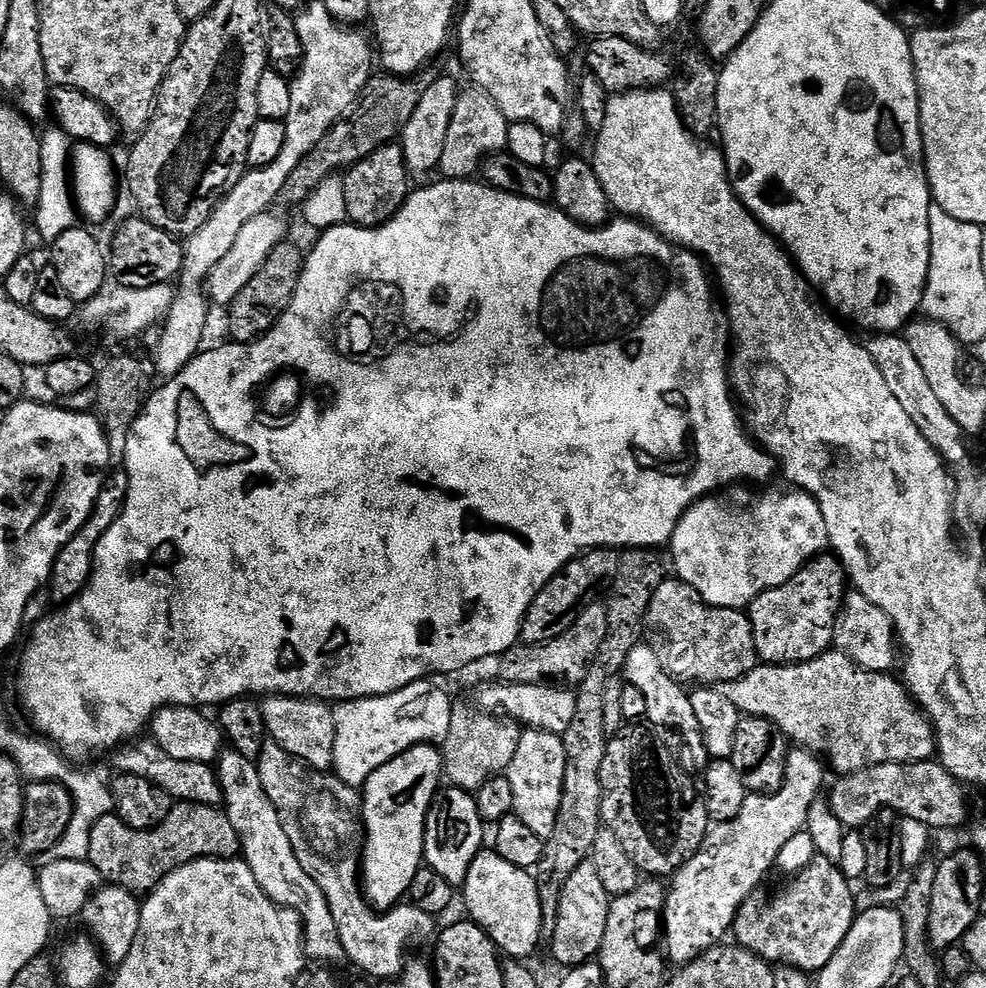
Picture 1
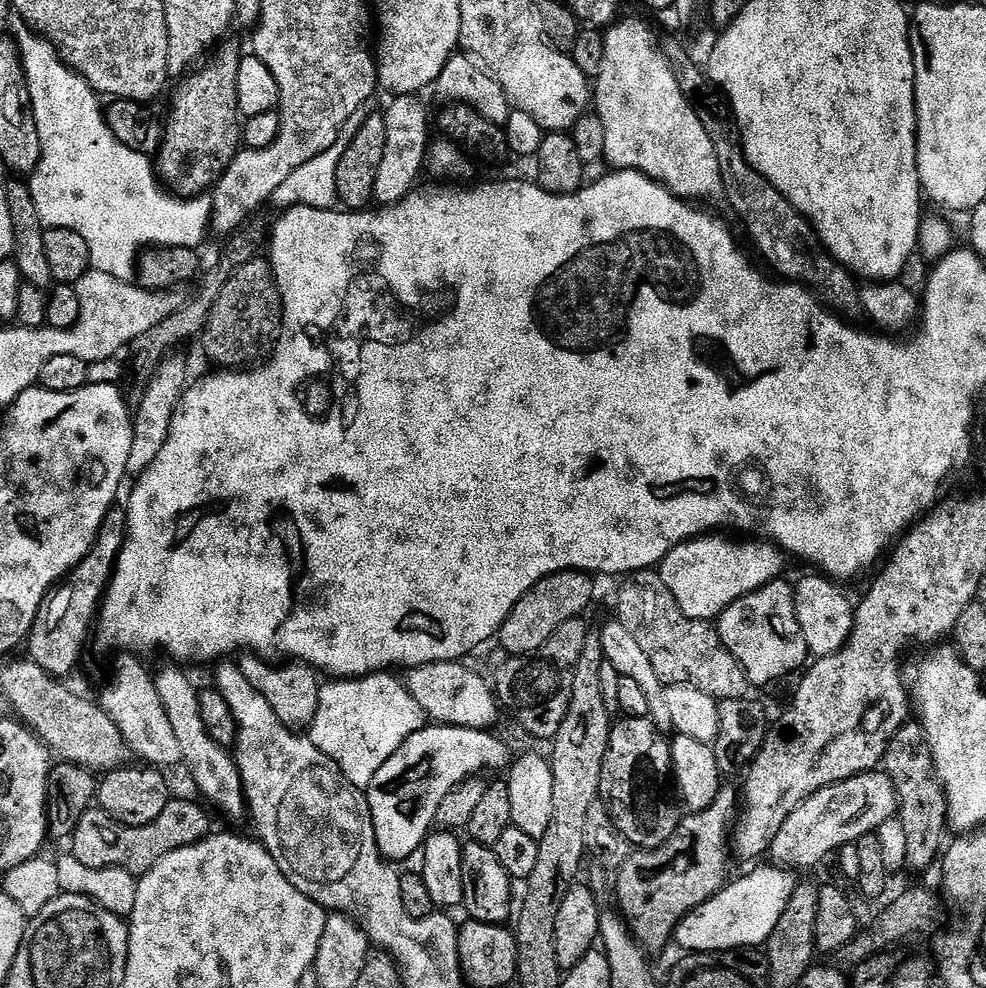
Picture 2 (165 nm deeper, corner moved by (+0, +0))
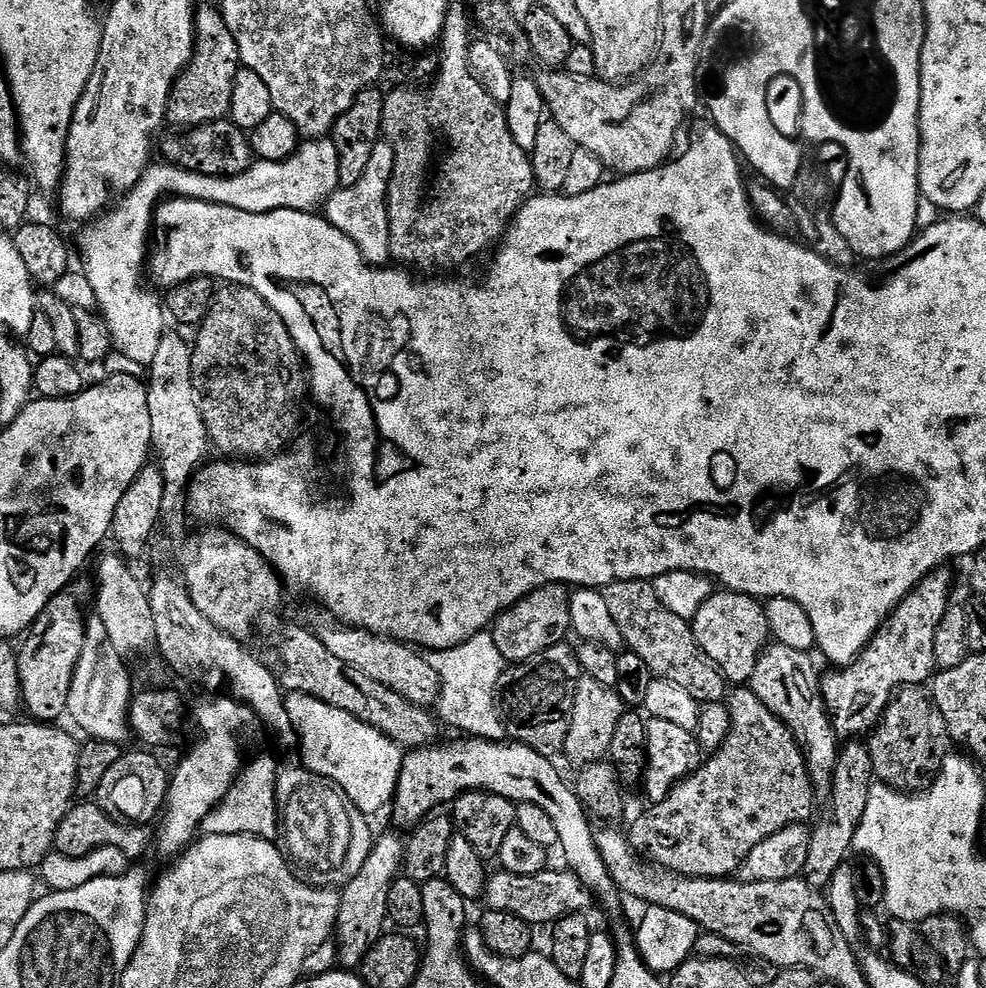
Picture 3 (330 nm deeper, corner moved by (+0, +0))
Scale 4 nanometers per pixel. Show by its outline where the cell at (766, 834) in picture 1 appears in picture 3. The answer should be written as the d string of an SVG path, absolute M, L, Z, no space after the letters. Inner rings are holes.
M941 566L931 572L896 607L875 634L868 646L860 651L852 664L845 664L832 670L820 681L820 689L836 731L844 738L860 738L871 733L880 723L888 703L896 691L907 684L927 685L937 671L934 658L934 634L942 614L950 607L948 591L952 588L952 576L947 567Z

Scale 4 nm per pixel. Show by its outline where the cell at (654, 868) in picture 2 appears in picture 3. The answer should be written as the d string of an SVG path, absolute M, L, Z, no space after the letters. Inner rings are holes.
M733 687L730 695L727 697L726 703L728 713L732 716L730 734L726 738L726 742L718 751L711 753L691 776L681 780L679 784L675 784L665 800L651 805L647 809L649 812L642 813L633 822L632 829L627 829L626 832L628 841L634 849L641 850L641 848L648 848L647 859L651 863L661 864L663 868L669 868L680 876L701 876L702 878L714 878L715 880L731 877L739 871L742 862L746 858L746 854L750 854L750 850L754 850L754 846L758 846L758 842L766 842L766 838L770 838L770 834L778 834L778 830L788 828L791 824L804 824L807 821L807 816L812 812L812 804L814 805L812 779L804 761L804 752L800 748L799 742L794 738L791 730L773 712L766 710L766 706L762 706L762 702L753 694L751 687Z

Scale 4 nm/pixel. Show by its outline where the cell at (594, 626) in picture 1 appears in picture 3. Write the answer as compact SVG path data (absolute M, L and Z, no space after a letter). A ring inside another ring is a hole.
M568 642L555 644L550 646L550 650L542 650L542 654L534 654L534 658L505 667L496 687L496 703L499 715L504 718L502 724L507 735L514 736L518 743L525 744L525 749L549 758L556 758L556 755L559 757L564 750L568 715L572 713L572 700L576 697L576 682L581 675L580 663L576 661L573 645Z

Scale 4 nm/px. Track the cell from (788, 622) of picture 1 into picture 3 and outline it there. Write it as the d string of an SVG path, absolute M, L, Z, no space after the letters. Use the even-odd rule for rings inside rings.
M727 590L713 591L712 597L702 602L698 614L690 623L693 632L703 637L705 641L712 640L714 647L724 648L721 652L713 651L711 657L721 672L730 674L733 685L740 686L751 681L760 653L770 644L766 607L757 597ZM728 648L736 649L731 652Z

